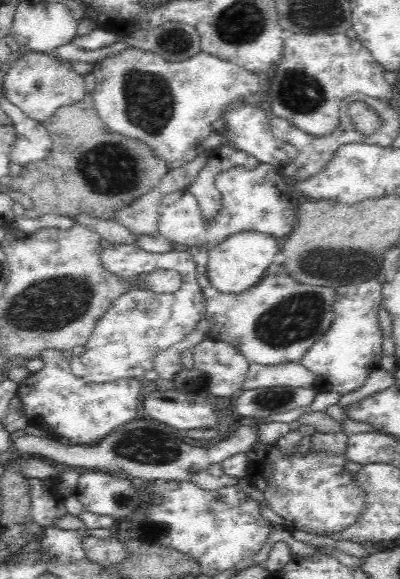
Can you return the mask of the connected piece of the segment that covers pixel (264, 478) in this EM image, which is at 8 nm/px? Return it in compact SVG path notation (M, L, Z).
M257 442L255 445L252 445L250 449L246 452L246 456L248 457L247 464L247 474L245 475L248 481L256 488L260 488L260 490L266 495L266 499L270 504L271 510L274 513L280 515L283 519L286 520L286 530L291 531L304 531L312 534L322 534L322 533L336 533L340 532L340 530L344 530L346 526L352 526L356 522L356 518L360 518L362 512L364 512L364 488L356 485L355 474L346 471L343 468L343 465L348 461L346 458L342 456L332 456L331 454L312 454L311 449L308 454L300 455L300 452L297 451L296 455L290 457L288 459L282 459L280 457L280 453L276 448L275 444L262 444L261 442Z

